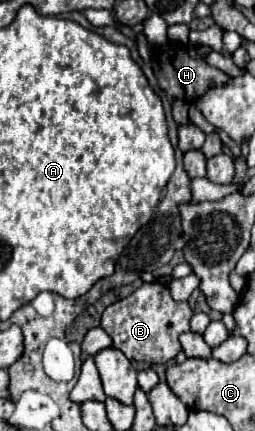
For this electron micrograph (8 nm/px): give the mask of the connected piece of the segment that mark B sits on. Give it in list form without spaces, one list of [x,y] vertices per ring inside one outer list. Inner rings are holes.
[[[151,282],[151,284],[141,284],[127,298],[111,304],[103,312],[101,328],[113,338],[113,346],[117,350],[121,350],[129,360],[165,364],[181,352],[181,346],[189,358],[209,358],[211,348],[203,340],[203,336],[195,334],[195,332],[187,332],[191,316],[193,316],[193,312],[187,302],[175,302],[165,284]]]

